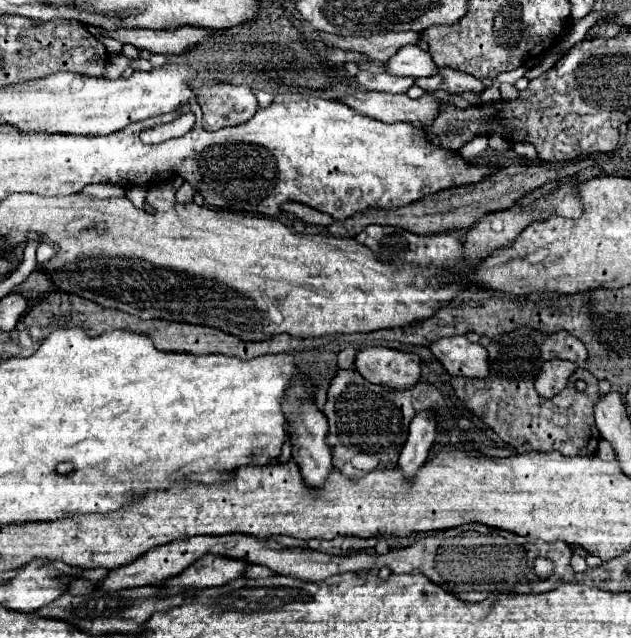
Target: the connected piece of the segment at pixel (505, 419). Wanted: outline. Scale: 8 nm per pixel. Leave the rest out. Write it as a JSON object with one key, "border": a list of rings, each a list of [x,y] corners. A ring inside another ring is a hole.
{"border":[[[511,331],[499,341],[487,339],[483,347],[489,351],[491,375],[487,379],[463,379],[453,377],[451,385],[455,397],[485,425],[489,425],[503,443],[515,447],[519,453],[527,451],[559,451],[561,455],[595,455],[599,443],[599,431],[593,419],[593,407],[597,399],[589,399],[585,391],[577,391],[575,383],[585,381],[587,351],[579,339],[567,331],[555,335],[539,335],[539,331]],[[549,359],[567,359],[577,365],[577,371],[569,377],[567,387],[553,399],[537,395],[533,381],[541,367]]]}

